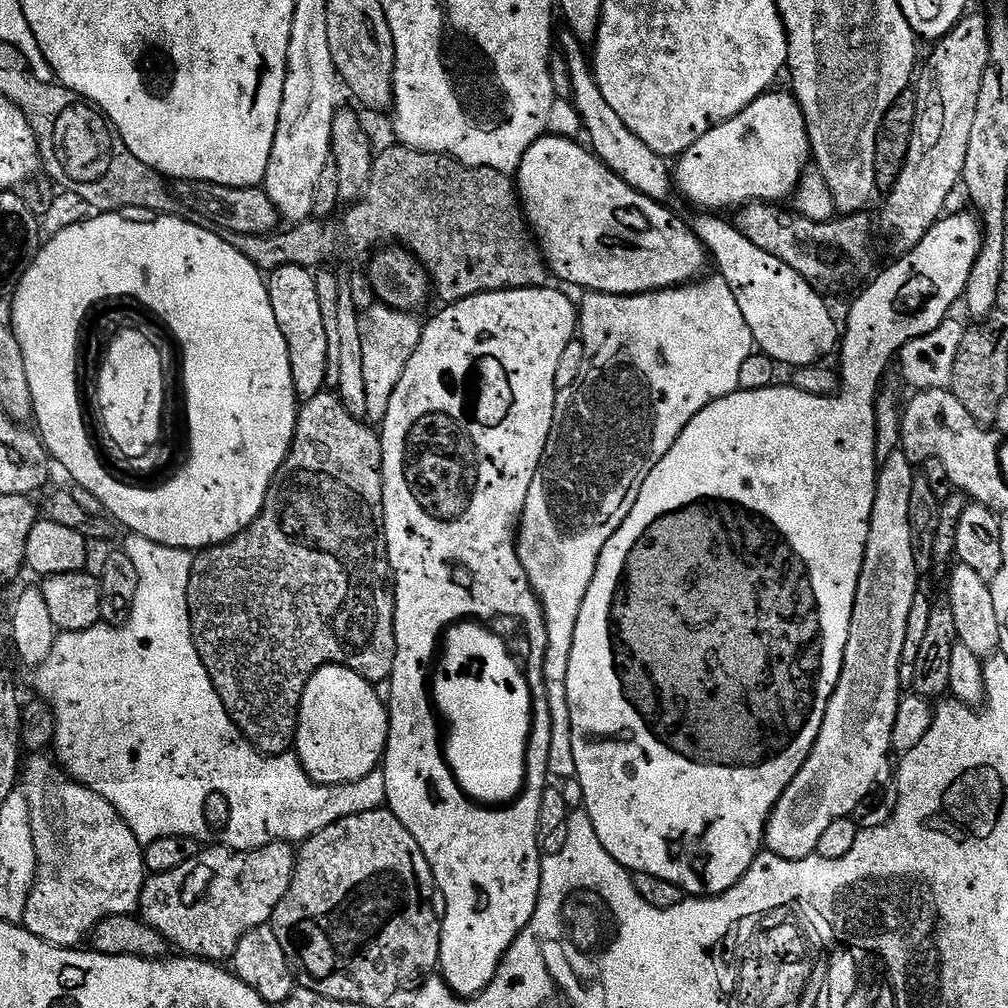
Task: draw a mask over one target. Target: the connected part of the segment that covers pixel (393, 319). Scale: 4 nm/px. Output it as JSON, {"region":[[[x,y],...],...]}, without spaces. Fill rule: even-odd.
{"region":[[[379,302],[373,303],[372,307],[359,313],[362,371],[366,377],[366,410],[369,417],[379,417],[386,410],[390,410],[390,398],[394,398],[394,386],[398,386],[420,341],[422,320],[418,317],[419,315],[399,308],[388,308]]]}

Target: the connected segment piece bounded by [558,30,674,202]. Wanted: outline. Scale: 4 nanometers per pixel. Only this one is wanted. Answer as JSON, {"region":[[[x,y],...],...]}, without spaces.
{"region":[[[569,30],[562,32],[561,36],[560,33],[558,36],[558,44],[568,63],[573,82],[571,102],[581,118],[583,135],[588,135],[587,143],[591,151],[596,153],[596,157],[611,172],[618,174],[622,182],[634,186],[634,190],[646,194],[651,200],[667,201],[669,199],[667,196],[673,195],[674,192],[674,176],[670,171],[669,161],[665,157],[657,156],[654,150],[650,150],[650,146],[646,146],[642,138],[635,136],[626,126],[626,122],[622,122],[622,118],[618,118],[614,110],[610,110],[610,106],[606,106],[606,98],[602,98],[602,90],[598,90],[598,82],[592,75],[592,65],[586,55],[585,47]]]}

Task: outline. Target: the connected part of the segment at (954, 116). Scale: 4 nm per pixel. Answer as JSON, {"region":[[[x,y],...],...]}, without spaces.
{"region":[[[965,14],[942,39],[931,45],[932,53],[925,64],[923,61],[914,84],[916,117],[910,154],[906,154],[906,166],[902,166],[898,182],[887,193],[888,205],[881,210],[880,220],[878,216],[879,231],[881,228],[892,239],[900,254],[918,246],[945,215],[944,207],[964,175],[982,74],[986,74],[986,62],[990,58],[989,17],[972,15]]]}

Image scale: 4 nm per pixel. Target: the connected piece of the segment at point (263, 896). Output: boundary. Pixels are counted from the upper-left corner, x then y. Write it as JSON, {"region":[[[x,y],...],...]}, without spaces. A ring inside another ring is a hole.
{"region":[[[288,842],[267,844],[249,852],[233,852],[227,846],[219,847],[205,847],[182,865],[164,873],[149,875],[144,881],[138,909],[140,919],[166,937],[169,945],[176,947],[177,944],[184,951],[181,953],[209,962],[231,961],[242,934],[263,928],[271,921],[278,902],[282,902],[282,898],[286,898],[286,890],[290,890],[296,865],[297,849]]]}

